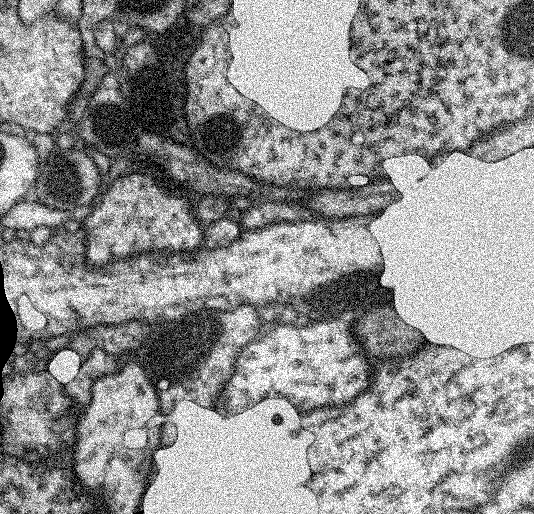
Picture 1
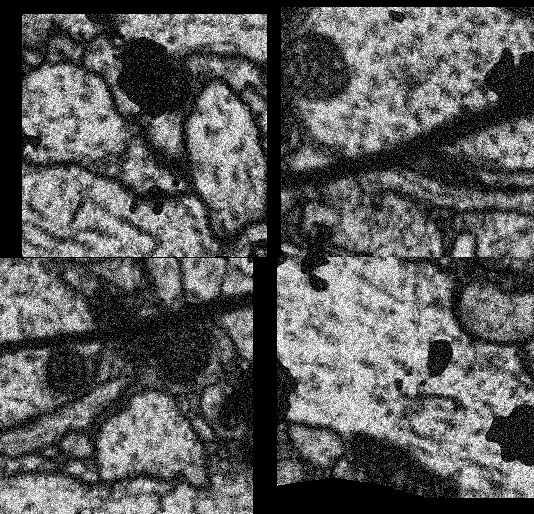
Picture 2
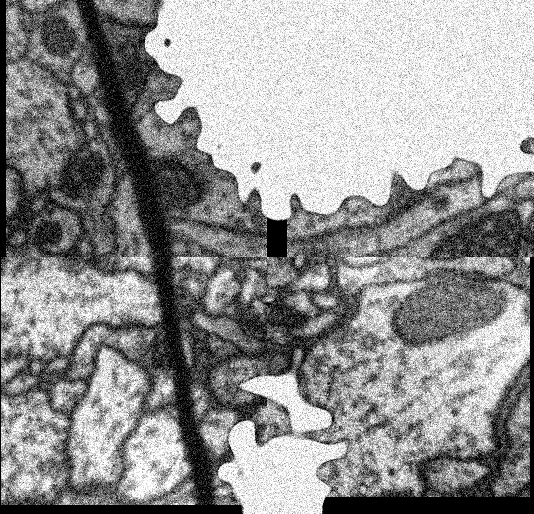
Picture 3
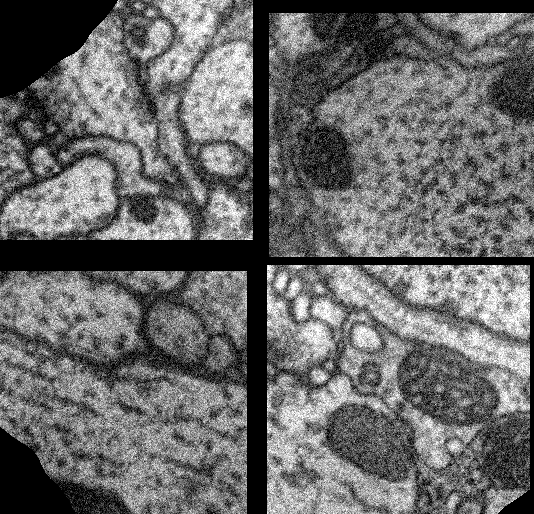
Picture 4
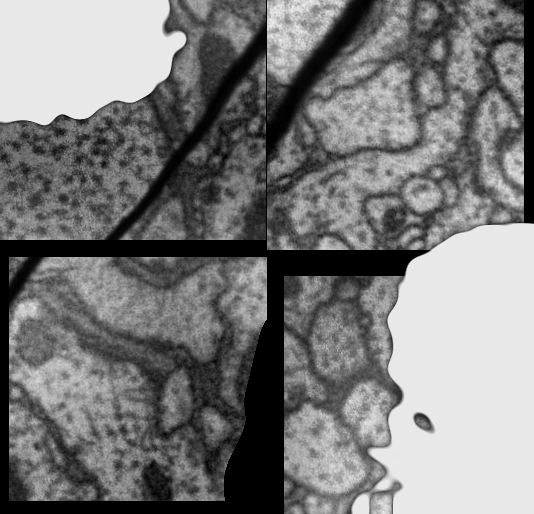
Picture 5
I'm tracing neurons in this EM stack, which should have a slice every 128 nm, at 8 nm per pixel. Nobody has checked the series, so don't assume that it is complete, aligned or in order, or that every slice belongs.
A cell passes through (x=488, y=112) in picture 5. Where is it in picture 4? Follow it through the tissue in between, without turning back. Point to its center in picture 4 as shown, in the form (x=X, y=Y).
(x=126, y=160)

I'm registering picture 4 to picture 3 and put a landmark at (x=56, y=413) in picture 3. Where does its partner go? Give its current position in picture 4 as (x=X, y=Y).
(x=13, y=170)

